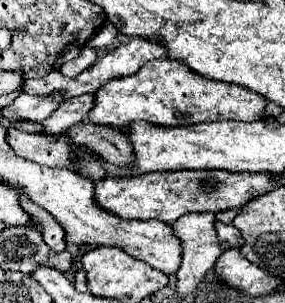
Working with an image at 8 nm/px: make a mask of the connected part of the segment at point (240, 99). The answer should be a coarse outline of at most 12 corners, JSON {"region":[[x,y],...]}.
{"region":[[175,60],[95,90],[87,122],[253,122],[267,100]]}

